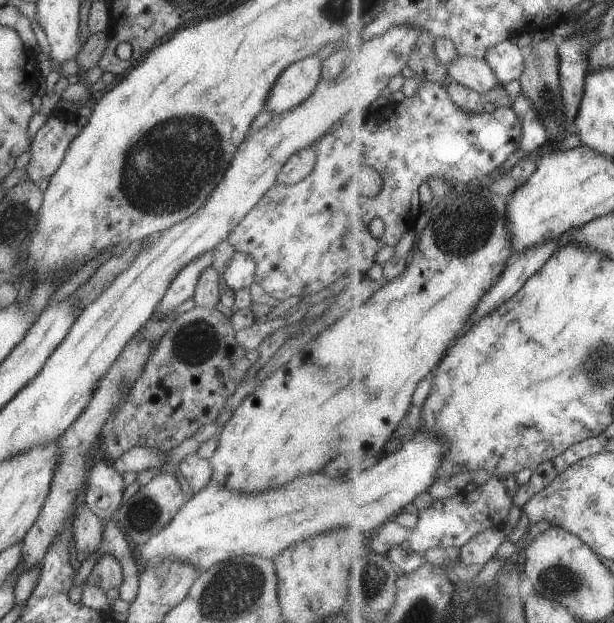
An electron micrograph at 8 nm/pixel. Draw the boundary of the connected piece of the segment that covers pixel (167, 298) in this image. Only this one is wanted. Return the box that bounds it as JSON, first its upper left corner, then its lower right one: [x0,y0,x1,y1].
[155,250,213,319]

